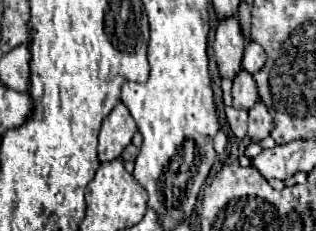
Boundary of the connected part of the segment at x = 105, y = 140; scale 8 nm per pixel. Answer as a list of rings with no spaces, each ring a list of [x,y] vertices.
[[[118,103],[102,123],[98,159],[102,163],[118,159],[122,149],[126,145],[130,145],[134,133],[136,133],[136,123],[134,123],[128,107],[124,103]]]

